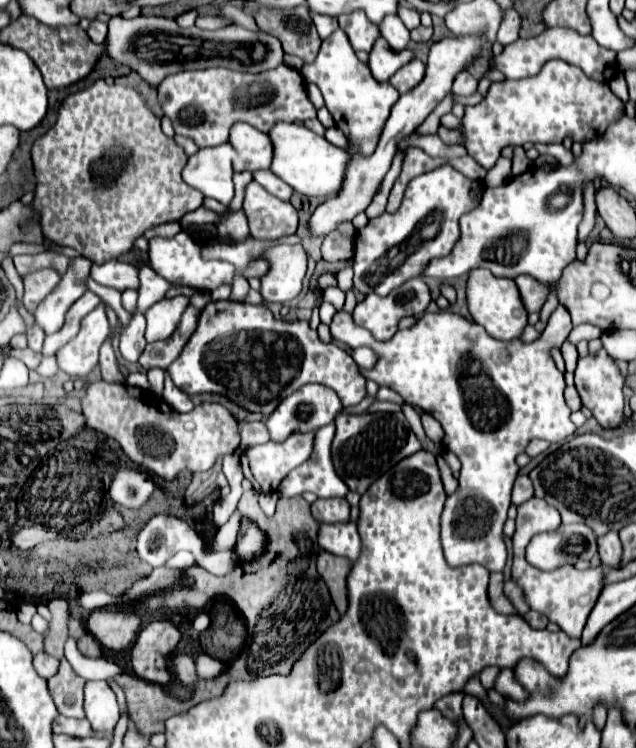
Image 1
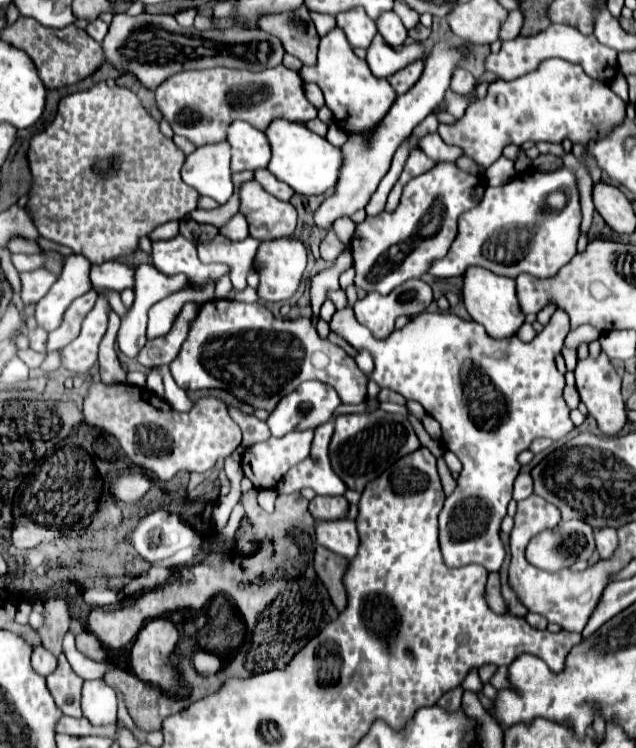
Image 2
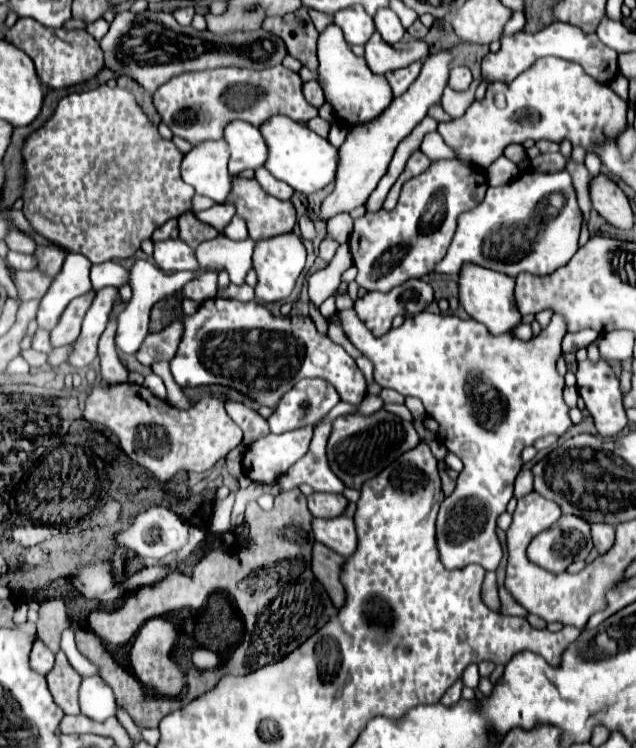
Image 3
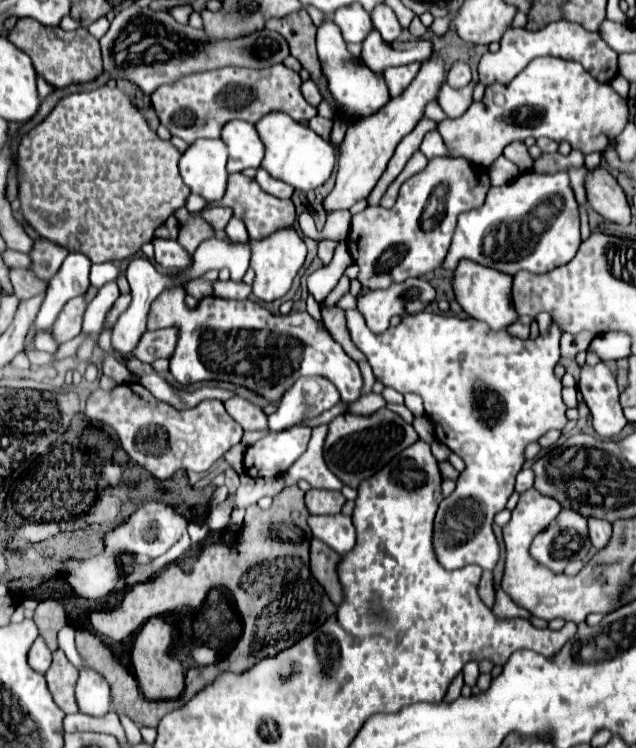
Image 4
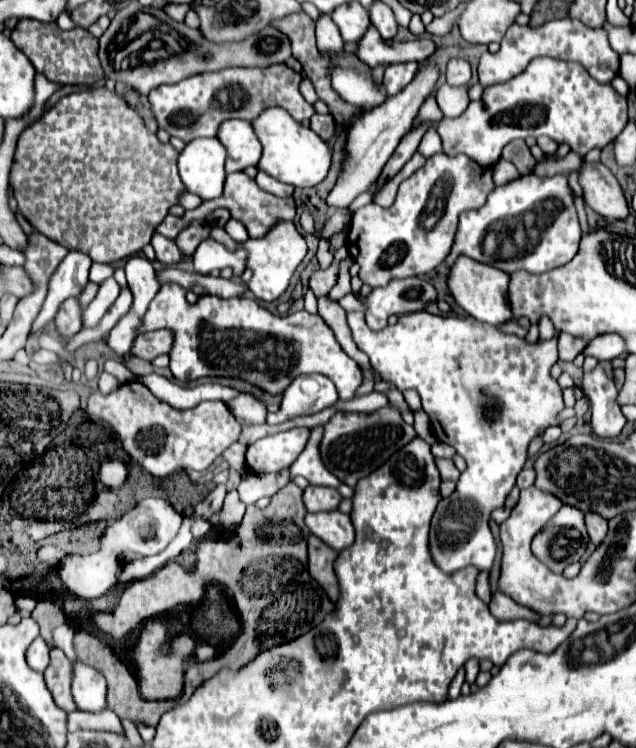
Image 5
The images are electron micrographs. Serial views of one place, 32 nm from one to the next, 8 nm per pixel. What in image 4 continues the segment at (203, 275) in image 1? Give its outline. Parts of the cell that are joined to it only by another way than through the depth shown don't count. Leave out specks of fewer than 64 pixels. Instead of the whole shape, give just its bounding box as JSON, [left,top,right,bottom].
[154,238,192,268]

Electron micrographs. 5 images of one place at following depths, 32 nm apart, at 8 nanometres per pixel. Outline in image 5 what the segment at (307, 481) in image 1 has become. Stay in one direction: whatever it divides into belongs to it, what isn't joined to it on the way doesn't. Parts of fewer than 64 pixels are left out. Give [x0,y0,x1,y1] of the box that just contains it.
[292,426,340,488]

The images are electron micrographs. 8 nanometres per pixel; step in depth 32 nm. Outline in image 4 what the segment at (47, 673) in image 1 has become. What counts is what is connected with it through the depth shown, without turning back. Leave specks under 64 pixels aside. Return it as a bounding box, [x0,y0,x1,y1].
[28,636,52,674]

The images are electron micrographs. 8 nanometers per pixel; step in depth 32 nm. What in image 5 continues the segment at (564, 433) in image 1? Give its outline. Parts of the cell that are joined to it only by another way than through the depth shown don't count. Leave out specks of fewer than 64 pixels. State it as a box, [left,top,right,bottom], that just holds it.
[348,310,564,574]

